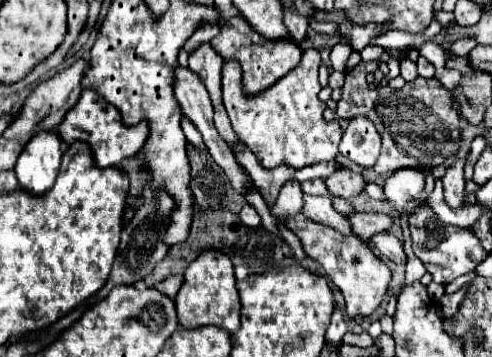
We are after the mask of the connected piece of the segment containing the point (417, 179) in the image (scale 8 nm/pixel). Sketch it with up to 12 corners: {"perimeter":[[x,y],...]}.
{"perimeter":[[401,167],[383,195],[397,217],[425,191],[427,173]]}

